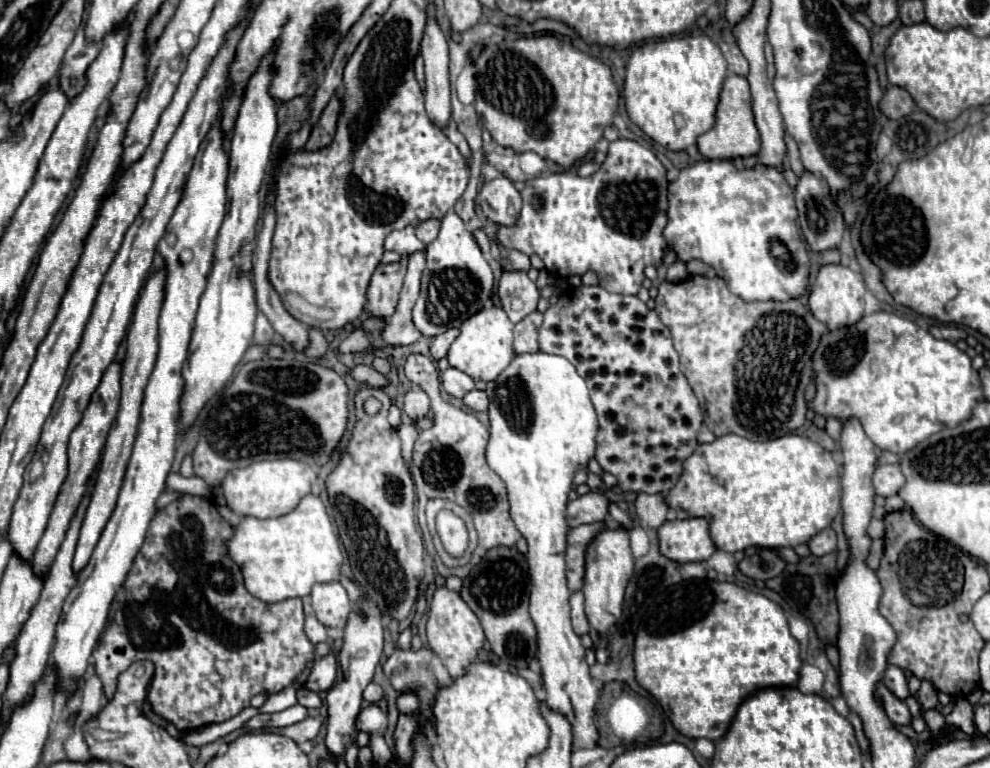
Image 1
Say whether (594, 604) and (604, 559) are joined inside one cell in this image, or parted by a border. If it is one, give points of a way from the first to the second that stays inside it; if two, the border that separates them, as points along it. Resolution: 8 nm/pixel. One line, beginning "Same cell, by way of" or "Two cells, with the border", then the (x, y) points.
Same cell, by way of (595, 601)

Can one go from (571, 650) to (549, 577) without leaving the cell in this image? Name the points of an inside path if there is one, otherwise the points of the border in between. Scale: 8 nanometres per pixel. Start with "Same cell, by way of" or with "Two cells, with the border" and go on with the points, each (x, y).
Same cell, by way of (563, 646)

